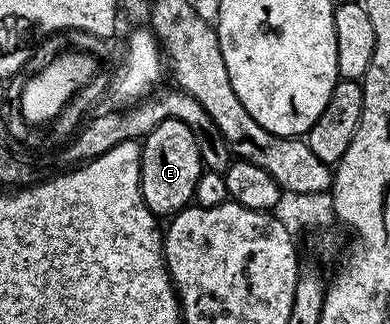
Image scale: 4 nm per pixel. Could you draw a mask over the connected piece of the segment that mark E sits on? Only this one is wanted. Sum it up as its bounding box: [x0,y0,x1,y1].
[139,117,205,215]

